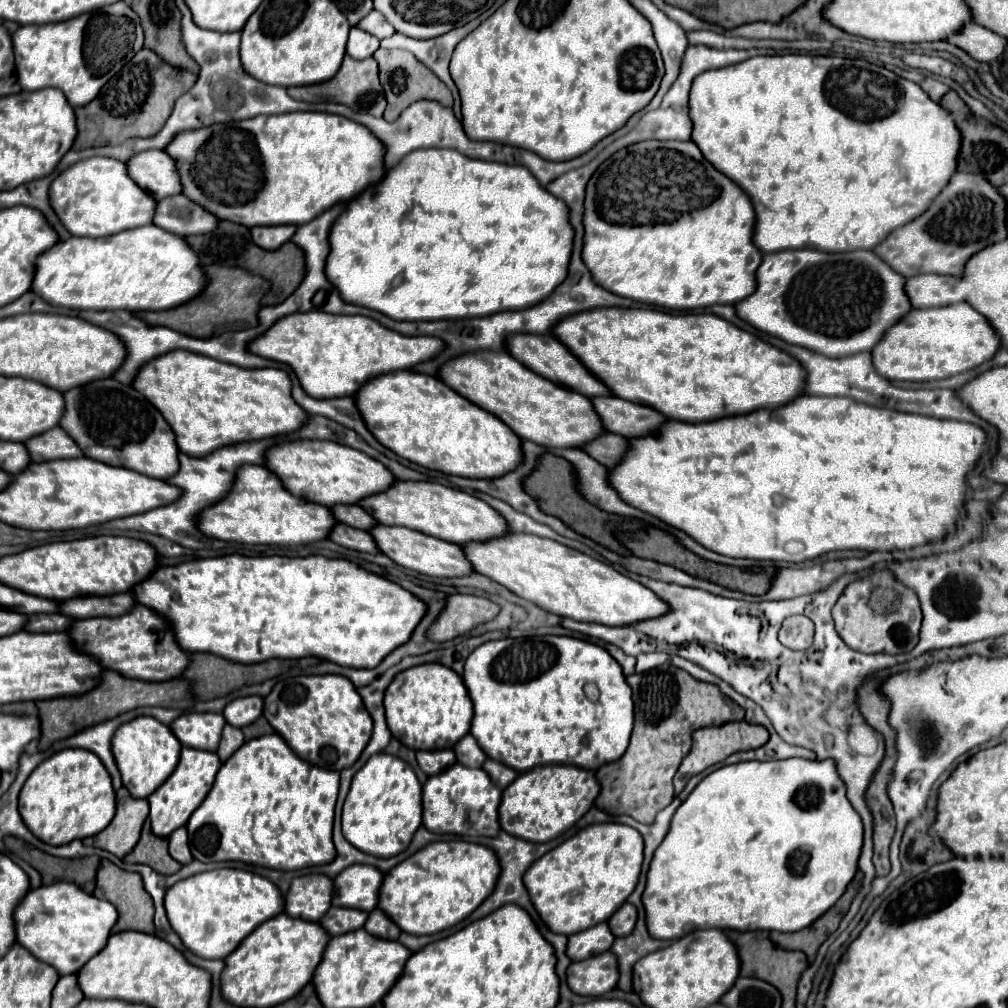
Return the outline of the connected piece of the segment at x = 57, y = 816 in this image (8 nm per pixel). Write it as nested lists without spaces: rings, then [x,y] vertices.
[[[64,749],[42,761],[20,791],[20,815],[28,829],[50,845],[98,835],[116,813],[112,779],[102,761],[86,749]]]

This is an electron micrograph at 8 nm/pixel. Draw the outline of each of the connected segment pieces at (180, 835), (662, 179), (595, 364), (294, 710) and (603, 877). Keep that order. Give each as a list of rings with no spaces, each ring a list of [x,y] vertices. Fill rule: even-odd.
[[[180,827],[180,831],[174,831],[170,837],[170,855],[180,861],[182,865],[190,863],[192,861],[192,853],[190,853],[190,847],[188,847],[188,833],[186,833],[186,827]]]
[[[640,141],[626,149],[616,151],[610,159],[606,159],[596,173],[590,177],[586,185],[586,199],[584,199],[584,245],[582,245],[582,261],[590,269],[592,279],[596,285],[604,287],[606,291],[612,291],[620,297],[630,297],[642,303],[660,305],[666,309],[700,309],[710,307],[716,303],[734,305],[740,299],[746,299],[756,291],[756,269],[762,261],[760,249],[752,243],[752,229],[754,229],[754,207],[748,199],[748,195],[732,183],[726,175],[716,171],[700,153],[700,149],[692,141]]]
[[[598,307],[582,311],[580,315],[568,315],[556,327],[552,335],[558,337],[570,351],[584,363],[586,369],[600,379],[612,395],[632,403],[652,405],[668,419],[700,423],[720,417],[744,415],[754,409],[780,407],[804,393],[804,369],[788,353],[764,343],[756,335],[738,329],[722,317],[700,315],[670,315],[652,309],[618,309]]]
[[[300,675],[278,681],[264,699],[264,717],[296,755],[332,771],[352,767],[372,737],[370,713],[354,685],[340,675]]]
[[[596,823],[532,863],[524,873],[524,885],[548,929],[572,935],[608,921],[638,883],[644,859],[642,849],[644,841],[636,829],[620,823]]]

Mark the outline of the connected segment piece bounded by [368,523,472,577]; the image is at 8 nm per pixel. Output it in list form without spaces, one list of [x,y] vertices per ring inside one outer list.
[[[374,525],[368,529],[372,535],[376,547],[388,555],[392,561],[396,561],[402,567],[414,569],[418,573],[426,573],[432,577],[462,577],[472,571],[472,565],[464,557],[462,549],[458,545],[452,545],[448,541],[440,541],[430,535],[420,535],[418,531],[406,529],[406,527],[388,527],[388,525]]]

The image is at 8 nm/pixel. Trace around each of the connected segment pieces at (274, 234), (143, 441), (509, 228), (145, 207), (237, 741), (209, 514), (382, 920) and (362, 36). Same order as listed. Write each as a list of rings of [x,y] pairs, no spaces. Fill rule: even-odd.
[[[280,225],[280,227],[252,227],[252,241],[262,249],[278,249],[294,235],[294,225]]]
[[[98,379],[96,383],[88,383],[84,387],[74,387],[72,391],[66,391],[64,393],[64,419],[60,419],[60,427],[76,441],[82,453],[94,461],[102,461],[114,467],[128,467],[132,471],[138,471],[154,479],[168,479],[180,467],[176,439],[174,439],[172,429],[164,421],[164,417],[134,387],[122,385],[114,379]]]
[[[428,149],[428,151],[412,151],[408,159],[400,161],[396,167],[390,167],[384,179],[376,183],[376,187],[368,187],[368,191],[364,191],[360,199],[356,201],[352,199],[352,203],[346,203],[344,215],[340,215],[336,223],[332,223],[328,239],[332,251],[328,253],[328,263],[324,273],[328,275],[328,281],[340,291],[340,297],[346,303],[380,311],[398,321],[436,321],[436,319],[486,317],[500,311],[526,309],[540,303],[566,277],[574,231],[568,221],[568,207],[552,193],[548,193],[544,187],[540,187],[540,183],[532,177],[532,173],[526,171],[522,165],[504,165],[504,163],[470,159],[458,151],[448,151],[448,149]]]
[[[90,157],[62,171],[50,185],[50,205],[76,237],[108,237],[152,223],[156,201],[126,173],[126,165],[108,157]]]
[[[226,725],[222,731],[222,739],[220,739],[220,749],[218,749],[218,757],[224,763],[236,749],[240,749],[240,745],[244,743],[244,735],[238,727]]]
[[[240,467],[232,495],[224,503],[216,503],[216,507],[204,511],[200,531],[212,539],[246,545],[298,545],[326,539],[334,523],[336,519],[328,507],[290,495],[266,467]]]
[[[376,909],[368,915],[368,921],[364,923],[364,929],[370,935],[376,935],[380,939],[392,939],[392,941],[396,941],[398,935],[400,935],[400,929],[380,909]]]
[[[352,27],[350,37],[348,37],[348,55],[350,57],[354,57],[354,59],[372,57],[374,51],[378,49],[378,45],[380,45],[380,41],[374,35],[370,35],[358,27]]]

